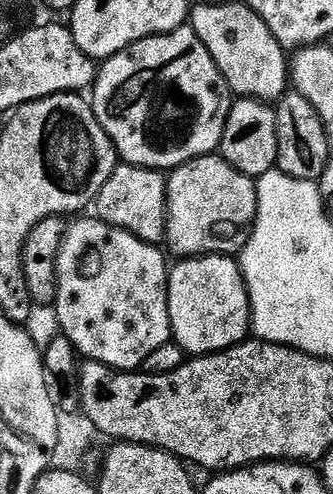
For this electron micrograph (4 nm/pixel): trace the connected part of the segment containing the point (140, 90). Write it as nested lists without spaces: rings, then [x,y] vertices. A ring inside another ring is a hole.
[[[187,24],[167,34],[153,34],[139,42],[133,42],[119,54],[105,59],[97,67],[92,87],[92,105],[94,115],[112,140],[114,151],[127,166],[139,166],[149,170],[169,172],[186,162],[202,158],[205,154],[214,154],[222,145],[224,128],[228,112],[232,105],[232,91],[224,80],[212,52],[196,36],[194,27]],[[156,78],[174,78],[180,90],[198,100],[200,120],[192,134],[192,144],[172,148],[168,152],[154,150],[146,140],[146,116],[150,104],[150,92],[154,86],[146,86]]]

